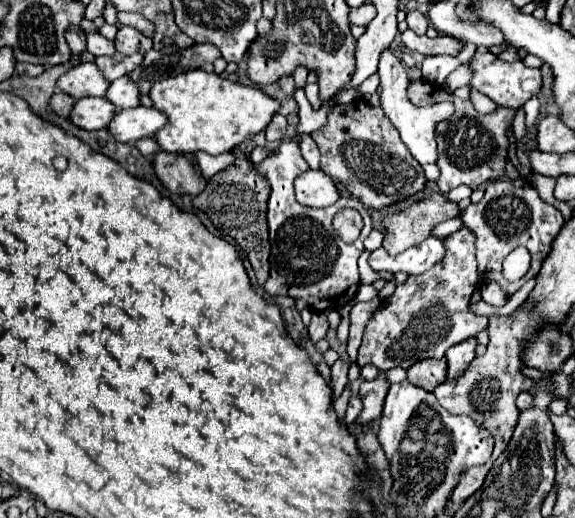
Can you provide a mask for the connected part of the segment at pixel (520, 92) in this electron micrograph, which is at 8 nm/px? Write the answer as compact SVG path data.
M479 46L475 56L469 62L475 70L471 86L475 90L479 90L481 94L489 96L497 106L521 108L529 98L533 98L541 92L541 70L539 68L527 68L521 60L519 62L503 62L493 52L489 52L489 48Z

